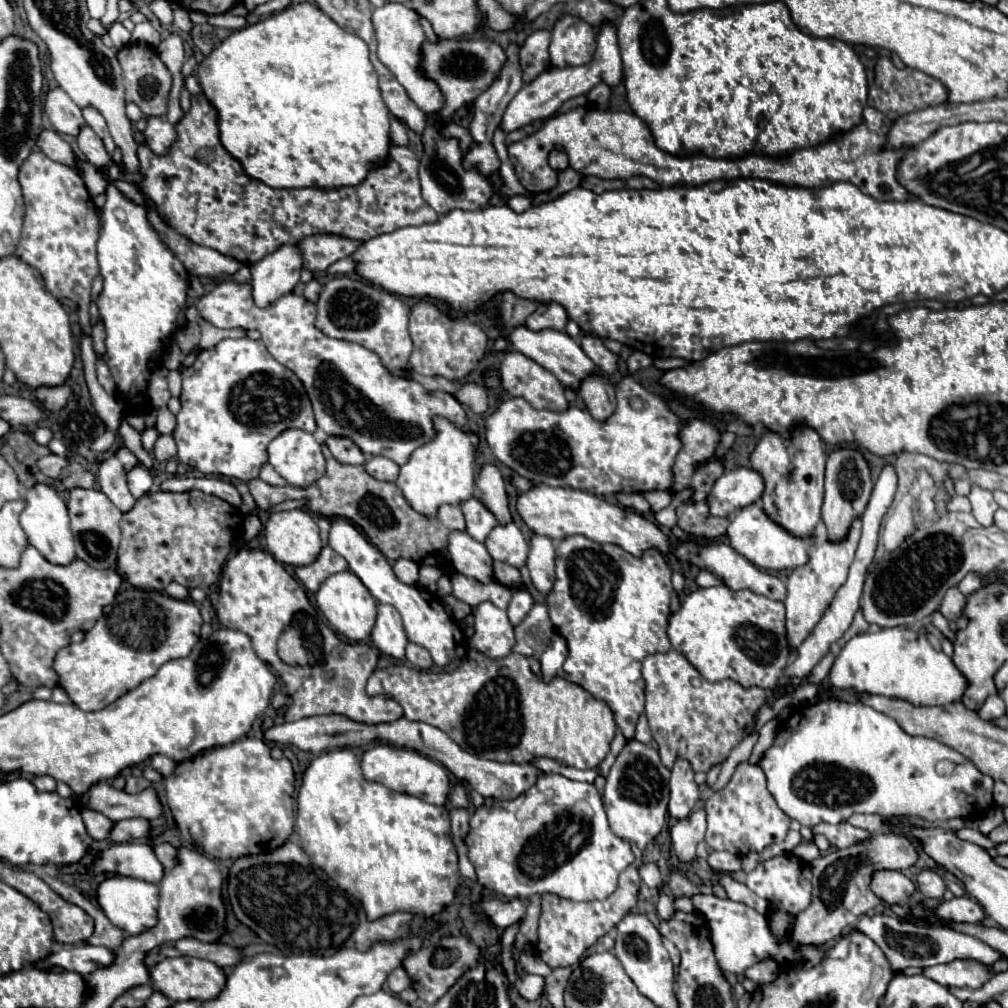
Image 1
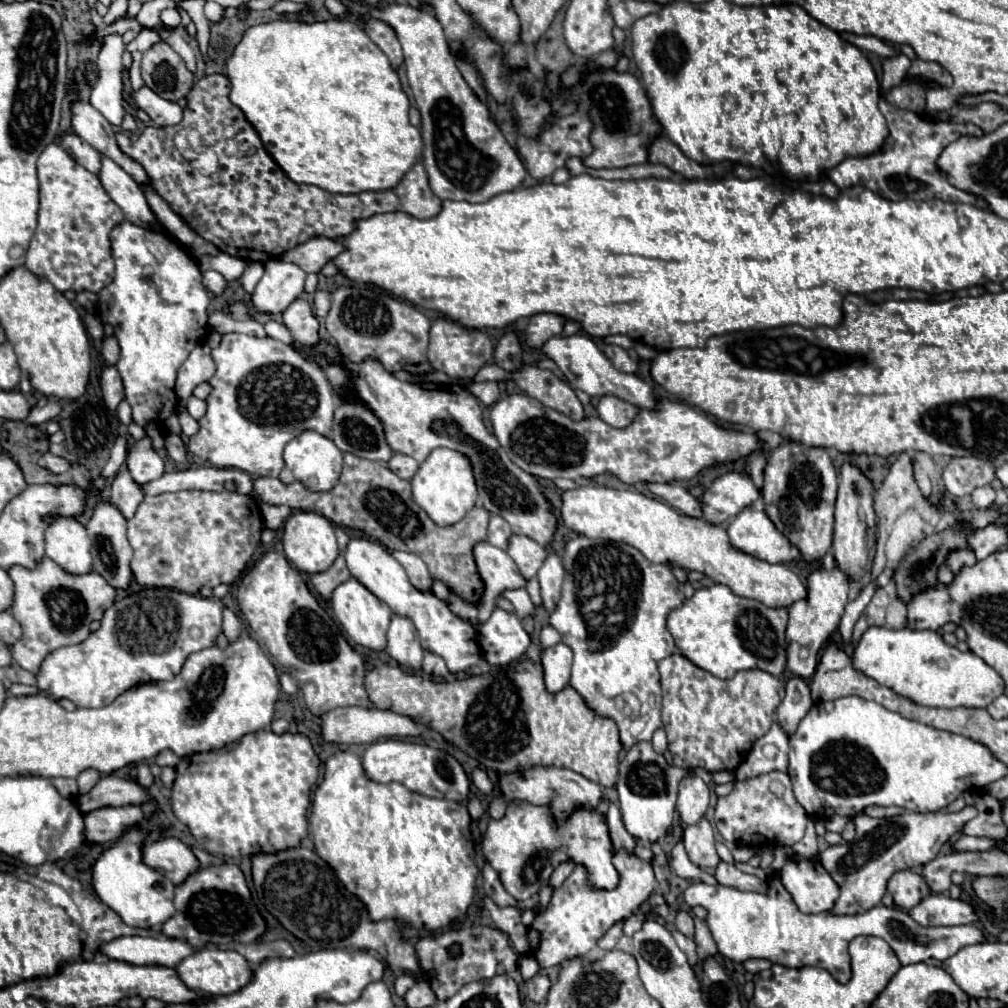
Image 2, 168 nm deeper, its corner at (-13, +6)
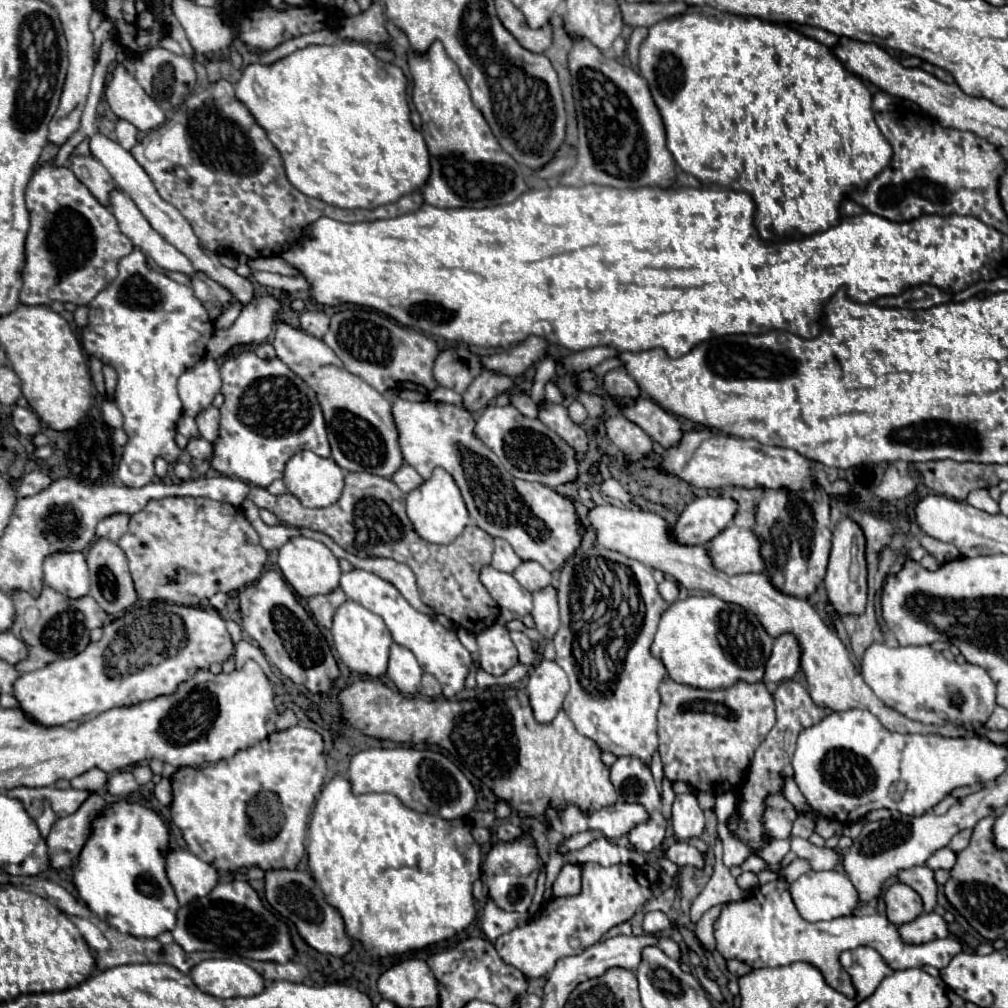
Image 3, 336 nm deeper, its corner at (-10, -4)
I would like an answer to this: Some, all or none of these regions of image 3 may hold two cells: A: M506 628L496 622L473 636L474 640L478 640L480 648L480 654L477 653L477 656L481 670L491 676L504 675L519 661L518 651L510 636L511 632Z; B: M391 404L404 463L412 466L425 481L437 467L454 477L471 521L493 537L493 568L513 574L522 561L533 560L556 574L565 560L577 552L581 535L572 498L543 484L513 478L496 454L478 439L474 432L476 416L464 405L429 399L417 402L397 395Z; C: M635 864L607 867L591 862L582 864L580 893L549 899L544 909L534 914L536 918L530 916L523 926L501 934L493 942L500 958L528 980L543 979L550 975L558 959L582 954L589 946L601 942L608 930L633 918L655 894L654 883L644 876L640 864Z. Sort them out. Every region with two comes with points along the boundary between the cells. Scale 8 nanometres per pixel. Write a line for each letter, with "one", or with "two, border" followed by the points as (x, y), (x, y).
A: one
B: two, border (493, 537), (501, 537), (523, 560)
C: one

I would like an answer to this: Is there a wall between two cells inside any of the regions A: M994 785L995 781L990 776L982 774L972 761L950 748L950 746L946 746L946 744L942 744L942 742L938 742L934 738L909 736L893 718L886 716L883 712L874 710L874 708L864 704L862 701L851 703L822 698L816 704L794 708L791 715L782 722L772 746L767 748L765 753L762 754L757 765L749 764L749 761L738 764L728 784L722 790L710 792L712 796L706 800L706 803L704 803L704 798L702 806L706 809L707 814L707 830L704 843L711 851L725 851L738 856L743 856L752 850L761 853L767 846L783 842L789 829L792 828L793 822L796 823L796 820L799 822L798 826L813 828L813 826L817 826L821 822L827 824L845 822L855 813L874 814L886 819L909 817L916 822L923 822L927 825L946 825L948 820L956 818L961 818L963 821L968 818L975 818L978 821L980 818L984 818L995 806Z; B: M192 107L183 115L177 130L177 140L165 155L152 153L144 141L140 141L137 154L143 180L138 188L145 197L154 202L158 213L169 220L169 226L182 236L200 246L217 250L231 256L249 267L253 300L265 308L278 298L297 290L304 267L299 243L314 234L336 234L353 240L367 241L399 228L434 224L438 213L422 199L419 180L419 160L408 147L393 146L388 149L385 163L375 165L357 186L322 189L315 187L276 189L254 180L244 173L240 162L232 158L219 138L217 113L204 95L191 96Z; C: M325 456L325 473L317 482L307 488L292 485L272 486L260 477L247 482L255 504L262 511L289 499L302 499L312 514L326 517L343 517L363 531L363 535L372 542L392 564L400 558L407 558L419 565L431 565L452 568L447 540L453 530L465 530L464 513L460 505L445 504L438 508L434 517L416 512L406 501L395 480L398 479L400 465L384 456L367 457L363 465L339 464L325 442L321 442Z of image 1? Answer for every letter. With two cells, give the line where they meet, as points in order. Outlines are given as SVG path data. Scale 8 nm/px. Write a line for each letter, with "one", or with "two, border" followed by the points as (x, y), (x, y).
A: two, border (756, 765), (763, 772), (766, 789), (771, 797), (792, 822)
B: two, border (298, 243), (282, 243), (249, 267)
C: two, border (363, 465), (363, 469), (373, 477), (383, 481), (394, 482)

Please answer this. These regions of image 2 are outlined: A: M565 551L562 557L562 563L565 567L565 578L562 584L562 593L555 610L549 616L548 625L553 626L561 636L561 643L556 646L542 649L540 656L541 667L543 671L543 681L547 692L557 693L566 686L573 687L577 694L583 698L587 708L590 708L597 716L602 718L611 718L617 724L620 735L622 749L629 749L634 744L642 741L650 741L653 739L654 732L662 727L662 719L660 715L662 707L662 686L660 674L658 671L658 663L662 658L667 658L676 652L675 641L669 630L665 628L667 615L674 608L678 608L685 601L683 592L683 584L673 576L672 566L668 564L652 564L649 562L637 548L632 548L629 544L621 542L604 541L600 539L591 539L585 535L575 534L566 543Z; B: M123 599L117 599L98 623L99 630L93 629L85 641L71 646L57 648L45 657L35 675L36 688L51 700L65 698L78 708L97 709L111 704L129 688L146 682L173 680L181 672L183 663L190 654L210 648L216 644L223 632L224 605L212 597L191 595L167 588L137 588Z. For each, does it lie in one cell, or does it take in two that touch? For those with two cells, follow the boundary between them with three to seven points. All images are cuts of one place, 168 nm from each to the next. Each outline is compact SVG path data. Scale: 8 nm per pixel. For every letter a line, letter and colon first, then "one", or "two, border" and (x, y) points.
A: two, border (561, 643), (564, 643), (572, 652), (571, 678), (568, 684)
B: one

